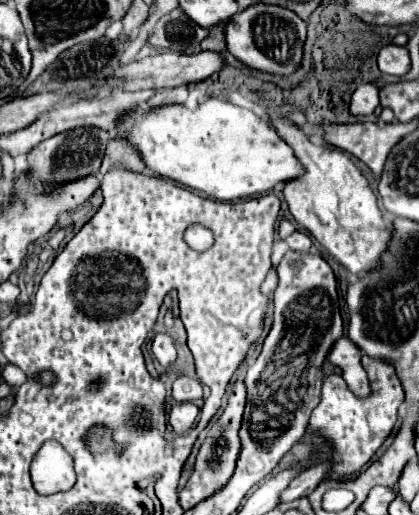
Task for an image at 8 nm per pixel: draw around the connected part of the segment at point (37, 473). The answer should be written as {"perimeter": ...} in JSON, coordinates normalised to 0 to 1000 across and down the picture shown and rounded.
{"perimeter":[[[131,854],[110,856],[84,883],[72,924],[84,951],[100,961],[160,953],[181,936],[172,887]]]}

